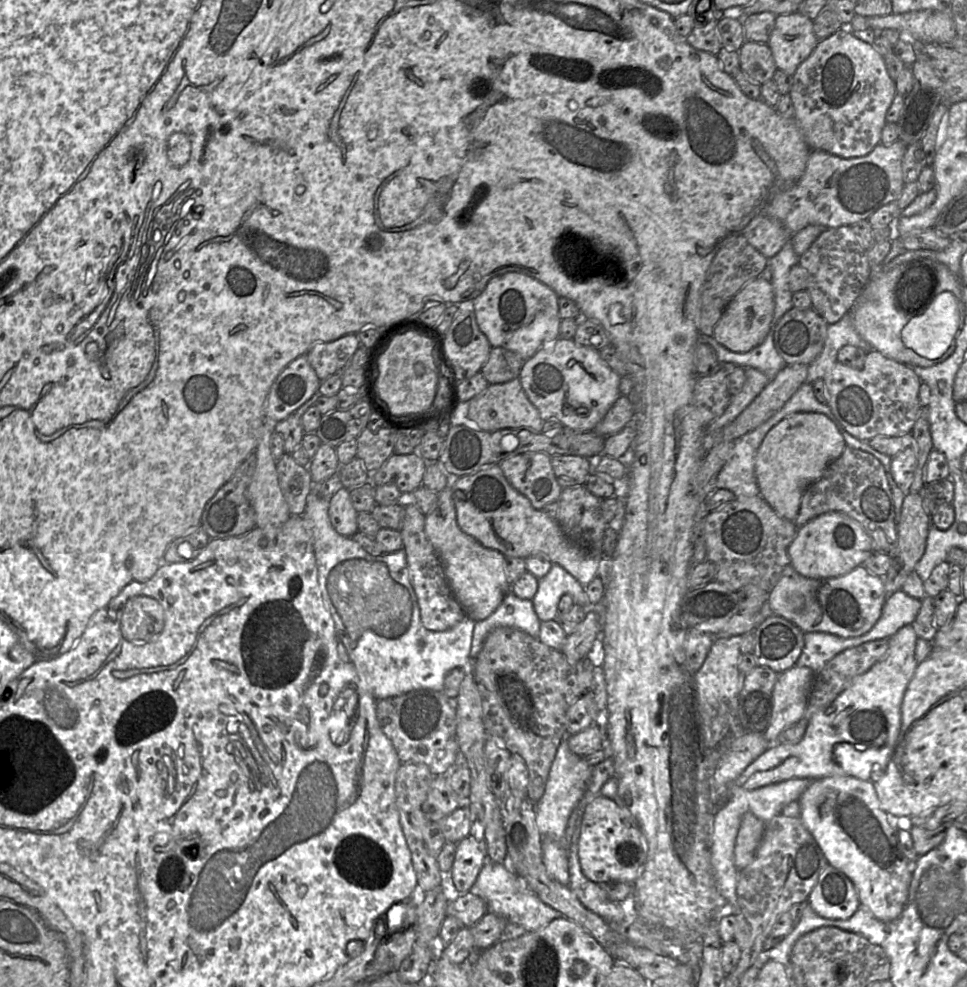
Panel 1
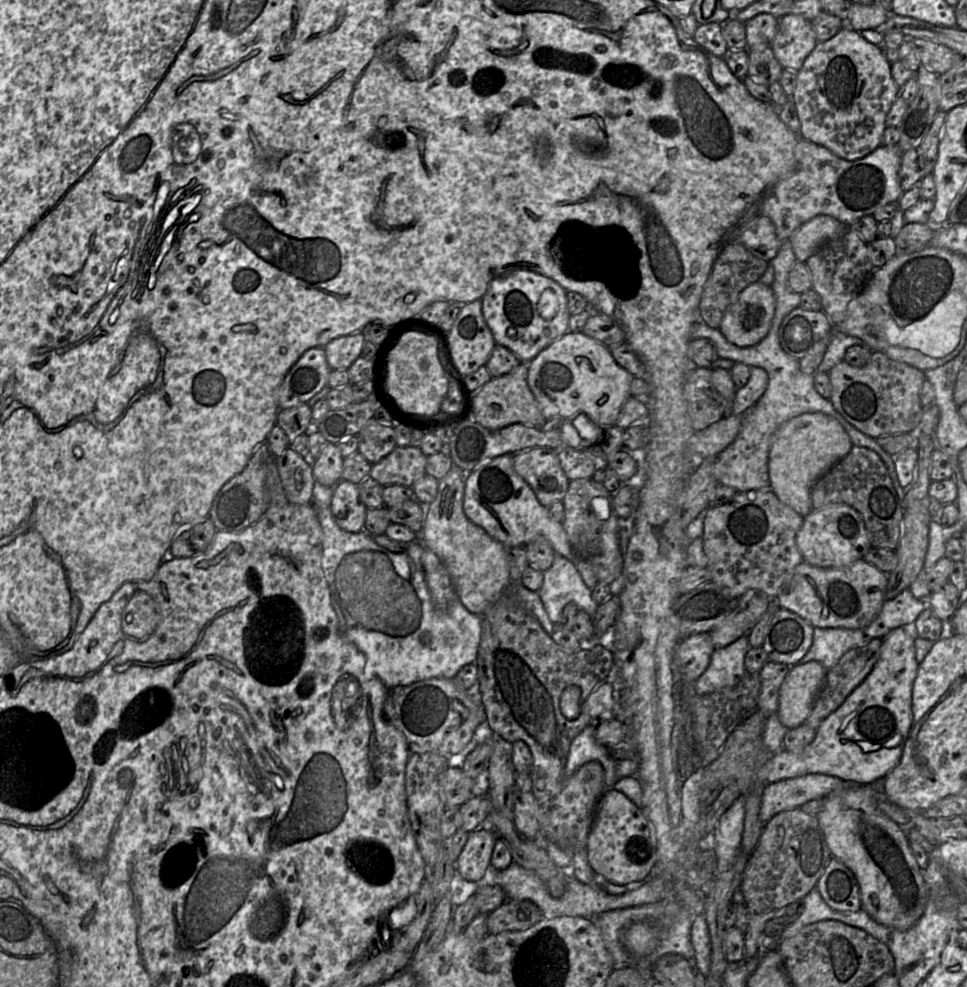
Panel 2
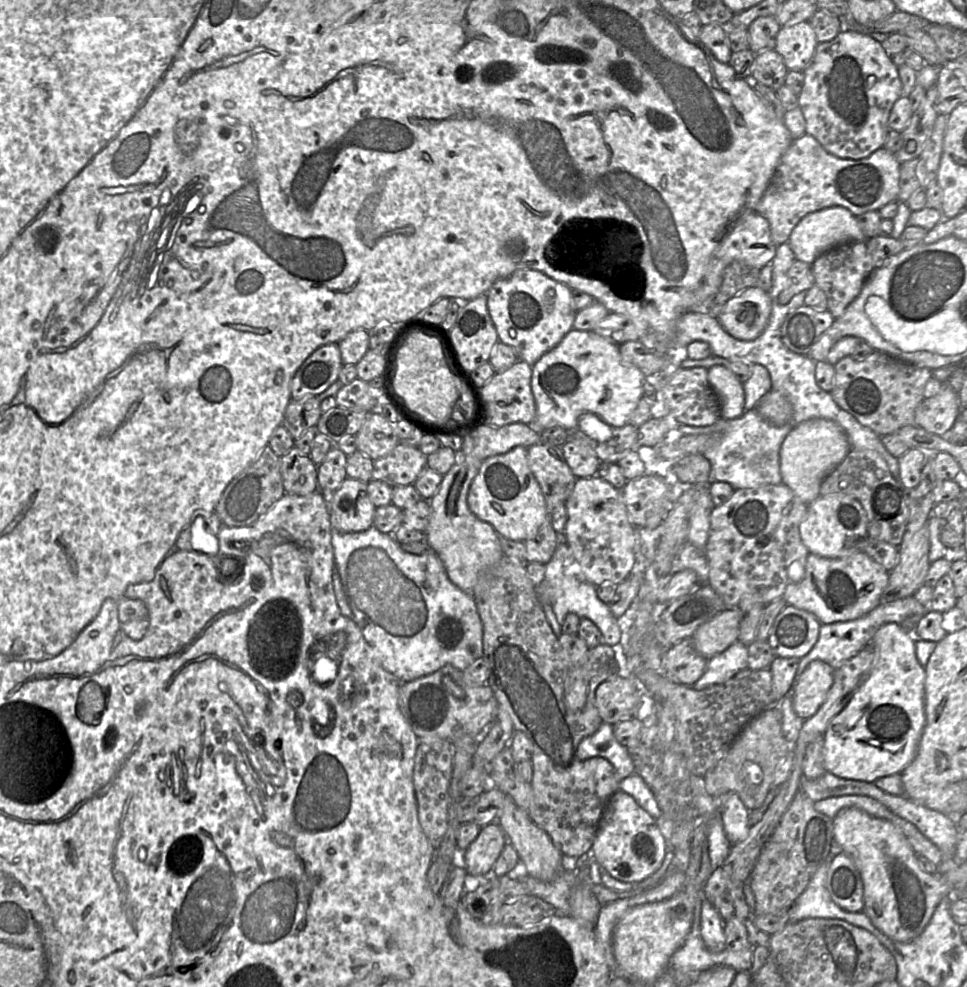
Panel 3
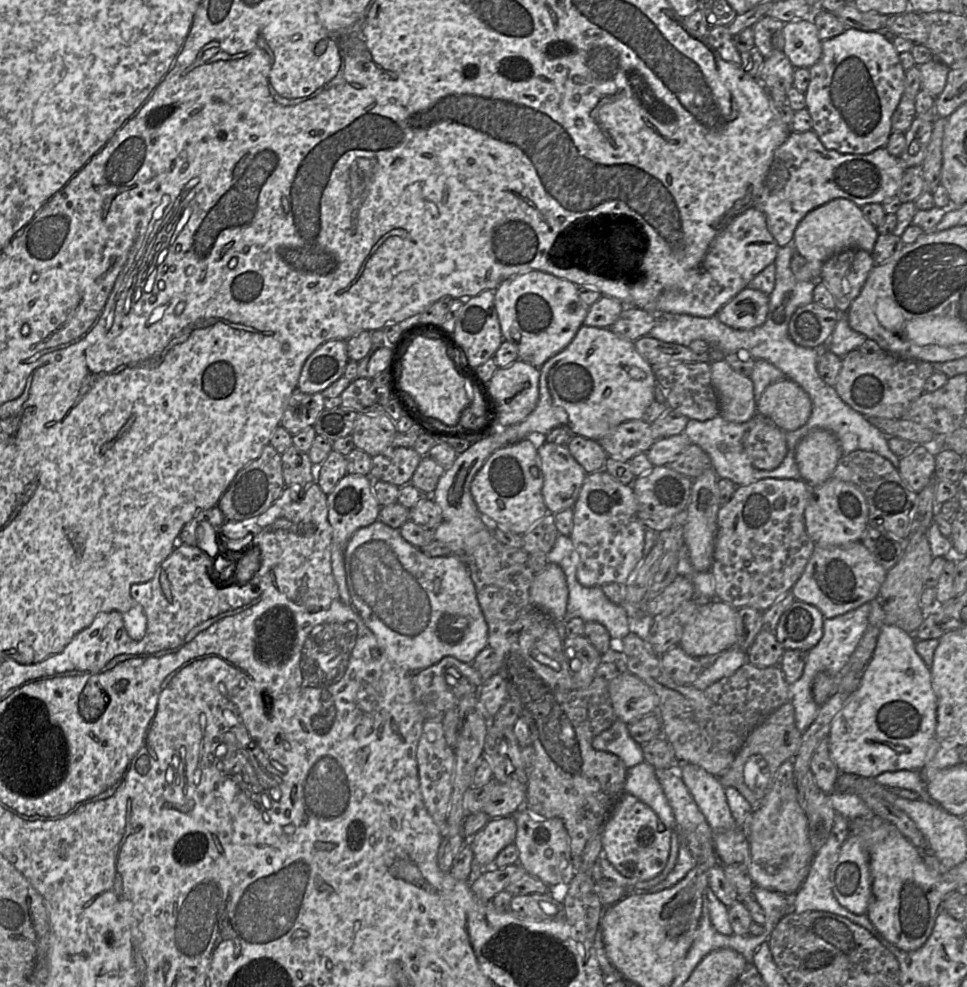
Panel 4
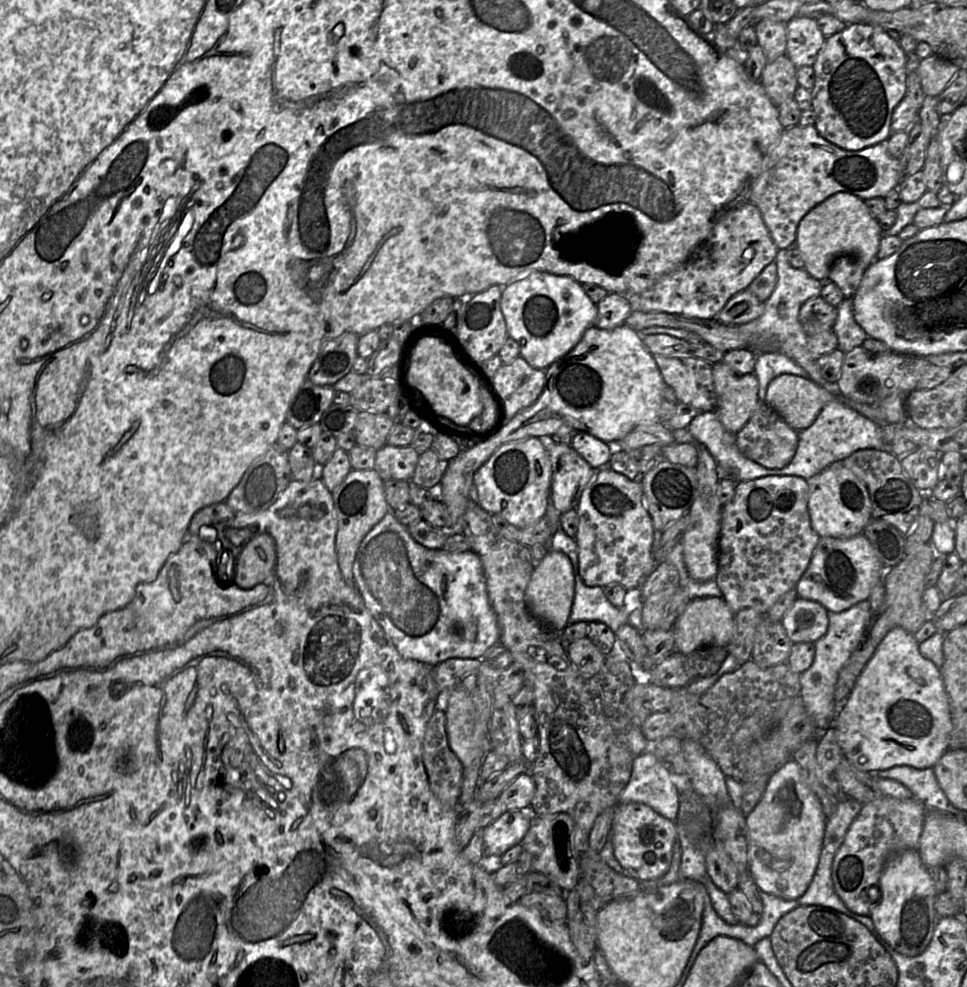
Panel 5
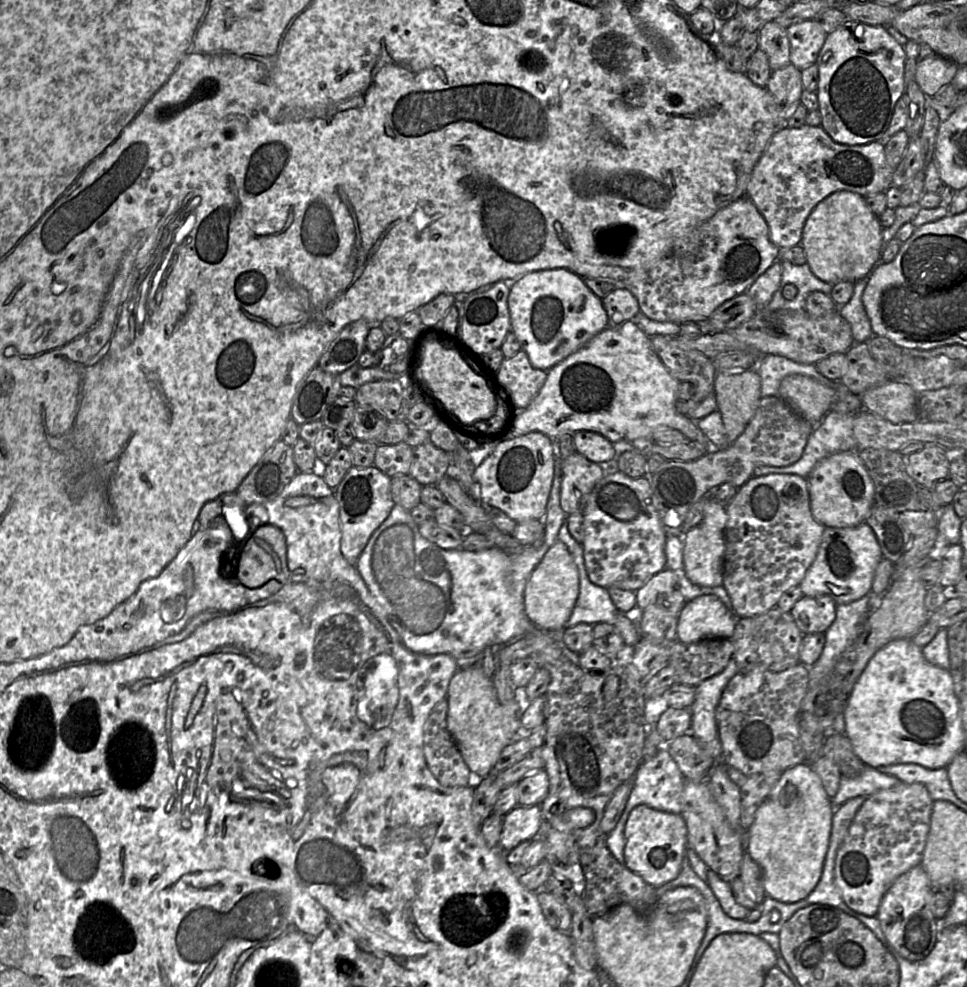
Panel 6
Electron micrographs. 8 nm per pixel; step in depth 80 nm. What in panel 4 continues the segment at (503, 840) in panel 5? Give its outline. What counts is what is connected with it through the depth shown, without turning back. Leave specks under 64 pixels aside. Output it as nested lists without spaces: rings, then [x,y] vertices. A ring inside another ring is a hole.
[[[512,815],[490,819],[470,840],[474,862],[479,866],[495,862],[498,854],[509,844],[513,844],[517,832]]]

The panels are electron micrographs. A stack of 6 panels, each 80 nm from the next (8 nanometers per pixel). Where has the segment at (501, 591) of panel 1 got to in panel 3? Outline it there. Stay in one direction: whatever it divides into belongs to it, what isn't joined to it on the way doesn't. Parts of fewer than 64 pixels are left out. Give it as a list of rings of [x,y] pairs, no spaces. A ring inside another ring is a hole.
[[[458,454],[458,461],[443,476],[439,489],[429,500],[432,515],[425,531],[425,541],[442,561],[450,581],[471,594],[482,571],[504,556],[498,533],[492,525],[478,518],[467,503],[470,484],[482,462],[475,457],[459,457]]]

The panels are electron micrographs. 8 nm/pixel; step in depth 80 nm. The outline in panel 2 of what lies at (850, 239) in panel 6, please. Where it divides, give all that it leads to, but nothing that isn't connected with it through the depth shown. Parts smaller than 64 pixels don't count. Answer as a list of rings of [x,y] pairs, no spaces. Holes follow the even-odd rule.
[[[818,215],[802,224],[790,237],[796,259],[804,262],[826,241],[836,238],[848,226],[828,215]]]

